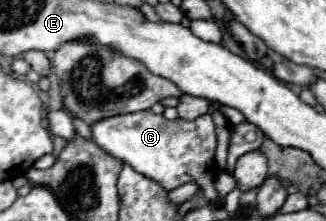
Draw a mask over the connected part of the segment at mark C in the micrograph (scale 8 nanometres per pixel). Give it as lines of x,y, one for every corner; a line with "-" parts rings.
138,111
128,115
116,115
102,119
92,125
94,143
100,145
112,157
128,163
134,171
156,181
164,189
176,189
184,183
196,183
208,201
208,205
218,205
218,191
214,179
218,175
214,151
216,151
216,133
212,117
206,113
198,119
174,119
168,121
164,115
154,115
150,111

